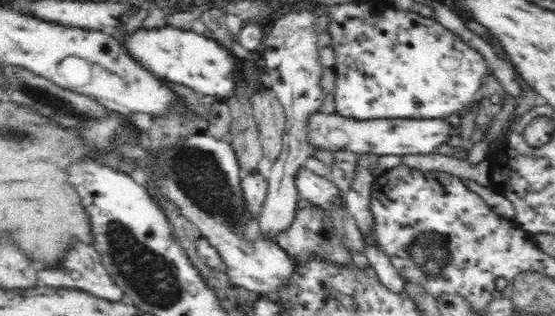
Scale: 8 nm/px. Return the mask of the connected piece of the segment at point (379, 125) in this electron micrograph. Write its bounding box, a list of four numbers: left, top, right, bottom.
[308,113,452,157]

